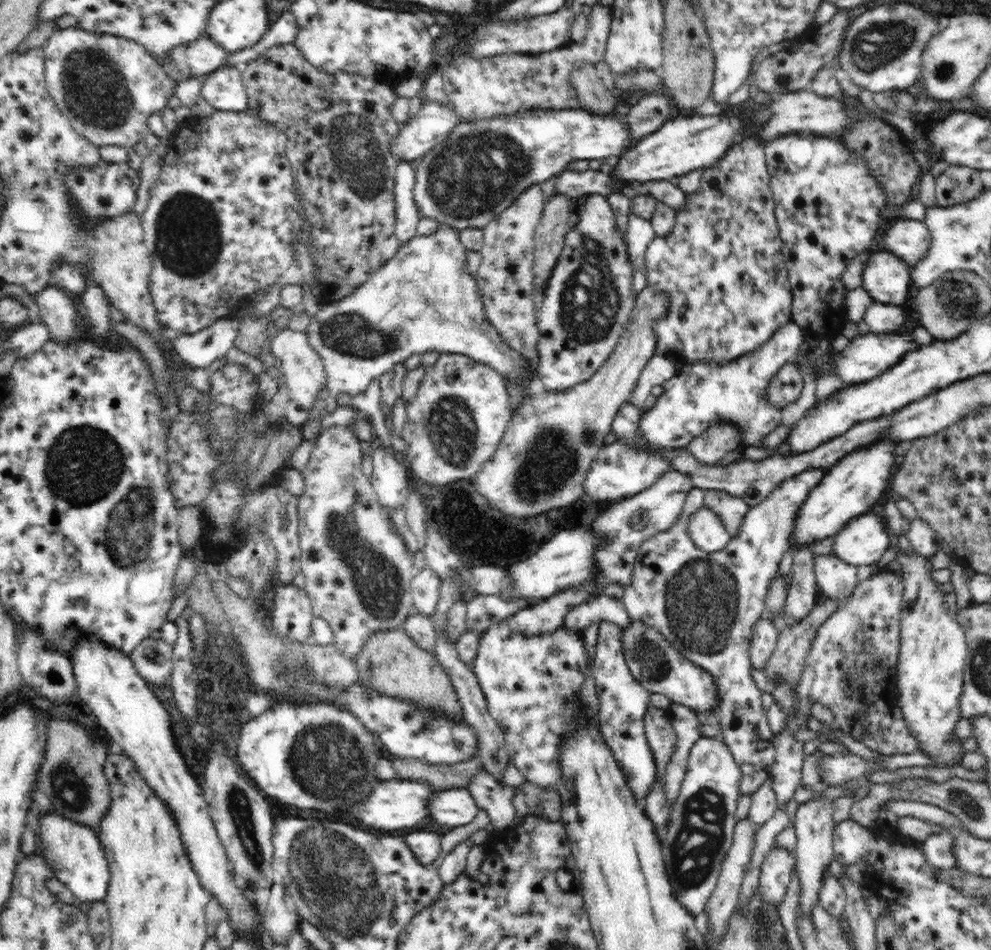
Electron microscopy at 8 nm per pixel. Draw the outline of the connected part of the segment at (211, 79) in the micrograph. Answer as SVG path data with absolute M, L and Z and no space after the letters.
M220 66L204 77L201 98L206 99L215 110L224 112L247 112L247 92L241 71L235 66Z

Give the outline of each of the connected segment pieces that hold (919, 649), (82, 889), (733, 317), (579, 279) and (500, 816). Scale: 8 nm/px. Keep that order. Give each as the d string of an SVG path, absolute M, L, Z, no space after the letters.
M914 550L914 555L904 555L904 553L898 552L896 559L903 570L903 578L916 580L916 584L920 586L916 604L910 610L903 612L904 616L900 620L899 657L897 658L899 708L912 736L920 745L918 751L923 752L926 756L933 756L932 760L937 760L935 766L950 768L956 762L960 762L960 756L966 753L963 742L952 735L961 718L958 702L962 688L964 688L964 668L967 664L966 636L960 623L948 613L944 594L938 589L940 584L930 578L930 572L934 570L929 561L930 557L917 554Z
M51 811L40 818L38 833L44 845L41 854L54 876L82 902L92 904L104 901L110 882L110 869L97 832Z
M748 137L732 143L724 156L719 158L712 166L703 169L700 178L700 188L694 193L686 193L684 206L675 212L675 224L670 234L666 236L656 235L650 245L647 246L646 256L644 256L645 277L647 286L654 292L663 292L669 298L669 309L661 318L656 319L653 329L656 335L658 353L668 355L668 357L679 358L681 364L683 360L689 362L707 362L708 364L726 364L732 362L744 354L750 354L753 350L758 350L764 342L768 342L773 331L777 331L791 320L792 294L788 278L788 268L782 256L779 228L774 220L774 199L770 188L770 173L768 172L765 152L756 140L748 140Z
M588 194L586 198L584 204L574 209L580 220L566 233L559 262L544 284L544 292L538 298L535 312L539 330L536 374L540 376L546 391L564 391L592 378L592 374L614 352L636 302L632 294L633 266L628 256L629 246L626 237L622 239L616 230L616 219L608 199L601 194Z
M482 770L474 775L467 789L477 807L487 812L496 833L509 828L516 812L514 787L499 783L492 774Z

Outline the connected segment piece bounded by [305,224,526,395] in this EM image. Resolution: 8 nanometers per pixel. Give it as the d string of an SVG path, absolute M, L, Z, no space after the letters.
M441 225L430 236L416 234L412 240L399 246L395 256L375 270L354 292L339 301L323 300L316 316L305 328L310 346L320 355L327 376L327 387L334 394L362 393L374 378L380 378L412 354L431 350L469 356L476 362L490 365L509 382L524 378L526 359L512 350L490 324L484 312L481 294L475 276L465 268L468 264L467 249L460 242L459 231Z

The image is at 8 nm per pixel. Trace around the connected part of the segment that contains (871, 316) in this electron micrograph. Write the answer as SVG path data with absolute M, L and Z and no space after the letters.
M874 303L864 313L863 320L870 326L870 333L890 334L904 324L905 312L890 304Z

